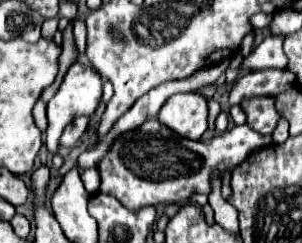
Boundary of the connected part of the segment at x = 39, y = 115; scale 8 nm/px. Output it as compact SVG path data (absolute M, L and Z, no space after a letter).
M40 99L36 105L34 105L34 121L36 121L36 127L40 131L46 131L46 103Z

